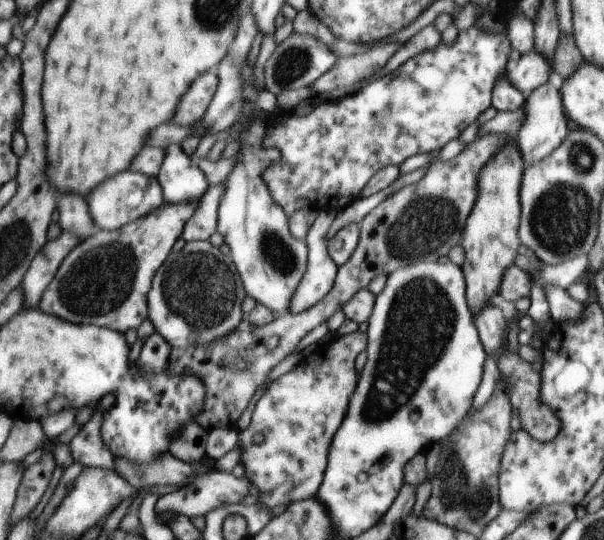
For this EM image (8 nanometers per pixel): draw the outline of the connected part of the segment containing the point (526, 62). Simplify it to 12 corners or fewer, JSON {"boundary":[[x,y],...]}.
{"boundary":[[534,49],[519,55],[508,81],[524,97],[544,85],[552,63]]}

